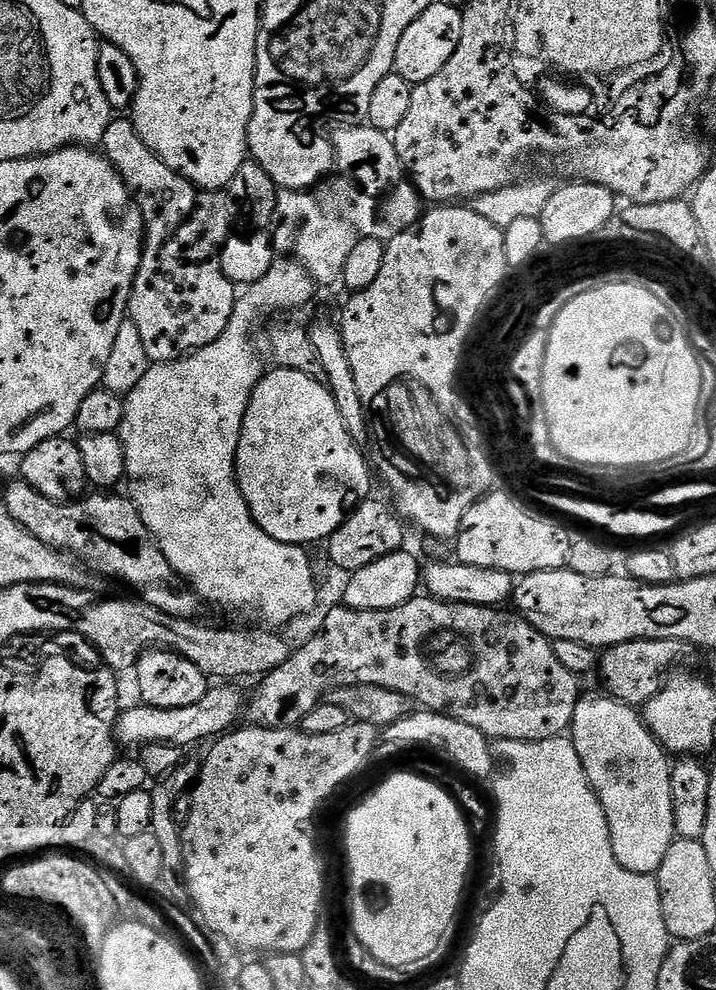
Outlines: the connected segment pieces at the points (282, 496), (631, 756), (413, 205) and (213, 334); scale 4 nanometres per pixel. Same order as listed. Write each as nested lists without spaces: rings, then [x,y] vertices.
[[[279,366],[273,367],[273,369],[273,372],[272,369],[265,371],[264,377],[260,379],[254,394],[250,398],[250,406],[246,406],[246,418],[242,422],[242,434],[236,451],[236,480],[240,484],[240,492],[246,498],[250,514],[256,519],[258,526],[262,526],[262,530],[266,530],[266,534],[270,534],[270,538],[274,538],[283,544],[298,544],[301,546],[316,544],[319,540],[320,543],[327,542],[334,534],[334,530],[338,530],[338,526],[342,526],[346,509],[349,507],[348,495],[351,492],[364,492],[371,486],[372,476],[368,473],[370,464],[369,461],[368,464],[364,461],[364,456],[360,453],[361,445],[353,440],[352,435],[346,430],[346,422],[342,422],[342,414],[338,414],[338,406],[334,402],[327,383],[320,383],[298,370]]]
[[[607,694],[599,695],[581,695],[574,710],[570,739],[598,802],[602,802],[602,810],[606,810],[614,858],[634,874],[651,876],[660,869],[666,850],[677,839],[670,798],[670,756],[653,738],[637,709]]]
[[[325,179],[316,187],[303,192],[277,191],[276,219],[270,225],[270,235],[277,253],[297,260],[320,286],[332,284],[335,280],[337,283],[343,277],[346,258],[350,258],[350,253],[354,251],[354,246],[358,246],[358,242],[362,242],[366,238],[385,242],[393,240],[398,234],[415,226],[426,211],[425,201],[411,183],[401,183],[379,200],[369,192],[364,192],[357,184],[352,183],[351,179],[332,179]]]
[[[131,119],[111,120],[102,151],[118,170],[144,219],[144,253],[134,278],[127,319],[138,326],[151,363],[180,360],[198,348],[210,346],[234,314],[238,288],[220,269],[224,243],[234,228],[230,201],[223,191],[198,188],[170,170],[142,142]]]

